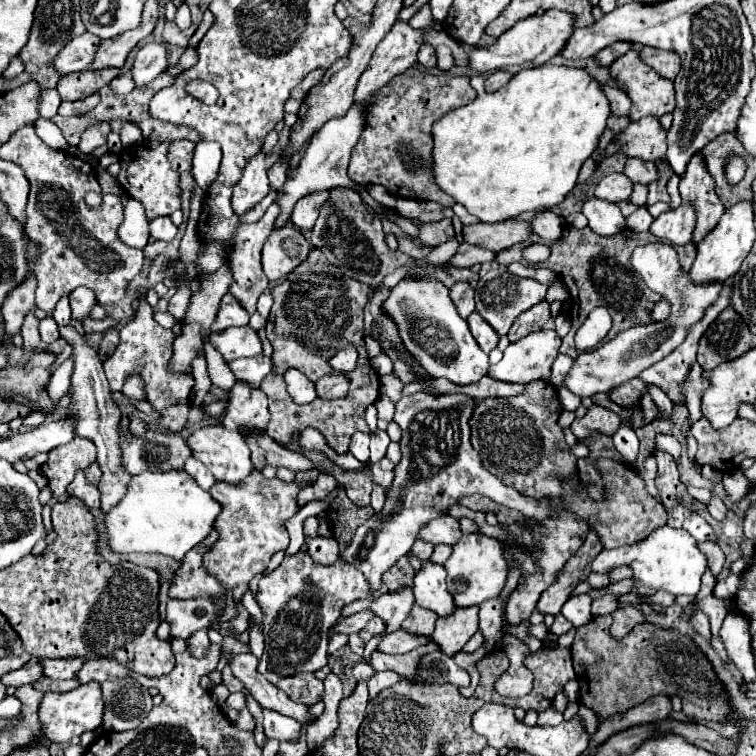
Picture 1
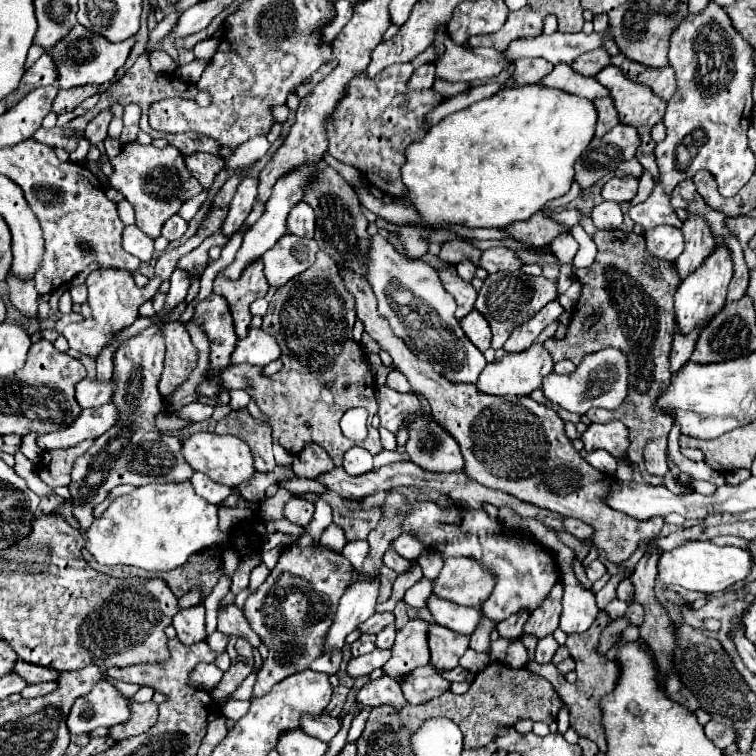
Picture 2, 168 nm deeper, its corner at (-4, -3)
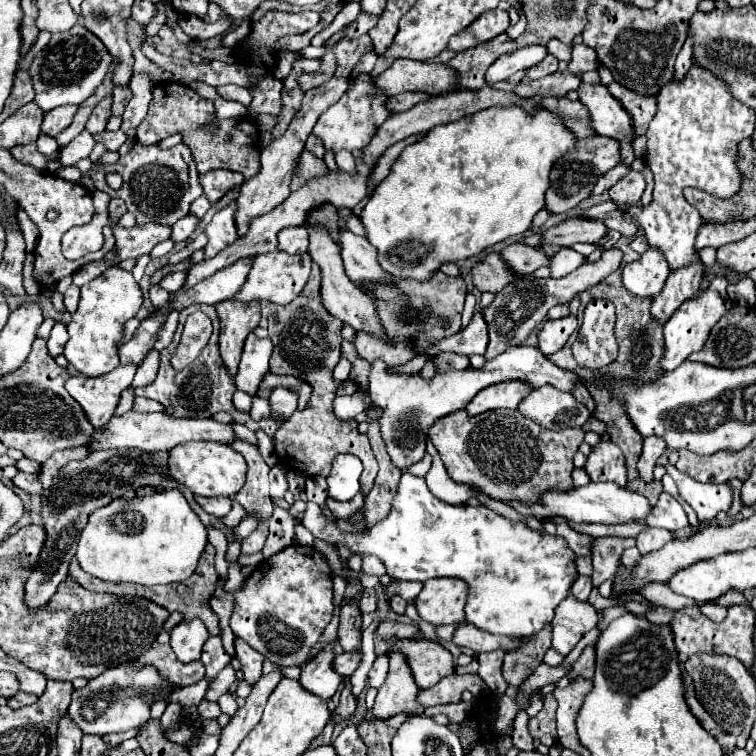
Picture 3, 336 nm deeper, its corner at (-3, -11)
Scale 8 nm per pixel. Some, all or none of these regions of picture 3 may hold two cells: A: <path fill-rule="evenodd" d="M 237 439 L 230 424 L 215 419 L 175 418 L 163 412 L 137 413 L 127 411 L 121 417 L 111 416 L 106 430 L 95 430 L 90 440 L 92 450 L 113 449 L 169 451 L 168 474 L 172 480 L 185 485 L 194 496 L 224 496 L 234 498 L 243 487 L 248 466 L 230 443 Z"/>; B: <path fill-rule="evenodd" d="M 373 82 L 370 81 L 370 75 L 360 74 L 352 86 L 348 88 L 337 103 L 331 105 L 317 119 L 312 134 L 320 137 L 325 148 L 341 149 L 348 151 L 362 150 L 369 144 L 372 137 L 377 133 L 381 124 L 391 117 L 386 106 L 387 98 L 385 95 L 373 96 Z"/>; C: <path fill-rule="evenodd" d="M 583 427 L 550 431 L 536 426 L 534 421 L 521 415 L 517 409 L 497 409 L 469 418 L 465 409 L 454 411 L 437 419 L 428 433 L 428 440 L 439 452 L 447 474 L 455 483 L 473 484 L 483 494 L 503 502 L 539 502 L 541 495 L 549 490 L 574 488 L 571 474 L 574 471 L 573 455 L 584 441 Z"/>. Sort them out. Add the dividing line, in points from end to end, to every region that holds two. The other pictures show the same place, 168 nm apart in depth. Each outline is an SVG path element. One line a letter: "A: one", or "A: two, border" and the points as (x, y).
A: two, border (229, 444), (215, 441), (189, 440), (177, 444), (168, 450)
B: one
C: one

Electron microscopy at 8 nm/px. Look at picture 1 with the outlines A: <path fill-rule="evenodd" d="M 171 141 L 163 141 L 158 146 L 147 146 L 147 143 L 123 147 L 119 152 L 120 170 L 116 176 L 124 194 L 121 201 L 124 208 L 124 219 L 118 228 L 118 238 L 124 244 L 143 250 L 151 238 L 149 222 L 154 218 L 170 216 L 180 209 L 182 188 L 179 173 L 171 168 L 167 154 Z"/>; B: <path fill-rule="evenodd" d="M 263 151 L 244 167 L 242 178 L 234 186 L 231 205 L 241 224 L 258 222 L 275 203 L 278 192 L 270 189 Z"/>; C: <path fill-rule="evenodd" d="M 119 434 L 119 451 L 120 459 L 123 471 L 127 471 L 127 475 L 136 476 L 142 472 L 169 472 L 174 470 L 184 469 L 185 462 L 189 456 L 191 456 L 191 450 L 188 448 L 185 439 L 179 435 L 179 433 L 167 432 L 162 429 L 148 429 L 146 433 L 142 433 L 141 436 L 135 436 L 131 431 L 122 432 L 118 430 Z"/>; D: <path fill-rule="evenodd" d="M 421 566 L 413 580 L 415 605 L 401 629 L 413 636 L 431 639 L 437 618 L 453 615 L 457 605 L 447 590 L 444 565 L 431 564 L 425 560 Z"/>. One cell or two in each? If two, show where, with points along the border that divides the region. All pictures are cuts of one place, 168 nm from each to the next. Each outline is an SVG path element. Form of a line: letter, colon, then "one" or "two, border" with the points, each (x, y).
A: two, border (124, 194), (142, 205), (148, 223)
B: two, border (270, 189), (253, 207), (242, 213), (239, 217)
C: one
D: two, border (415, 605), (417, 604), (432, 611), (438, 617)

